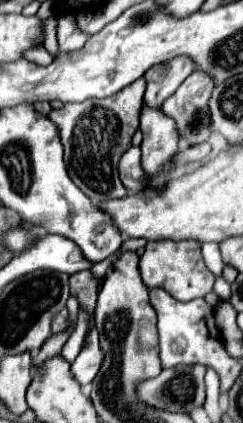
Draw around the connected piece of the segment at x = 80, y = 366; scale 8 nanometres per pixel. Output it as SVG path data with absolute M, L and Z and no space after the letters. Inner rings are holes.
M92 326L86 334L86 340L84 340L84 346L82 346L80 354L72 362L72 374L76 376L76 380L82 386L88 386L88 384L92 384L94 376L98 374L98 370L102 366L102 360L104 360L104 352L100 348L98 328Z

